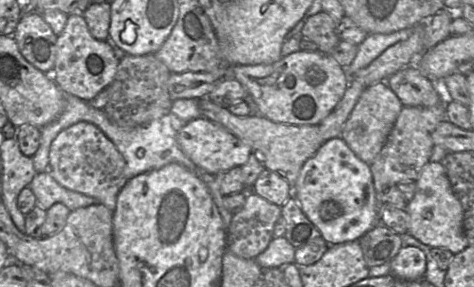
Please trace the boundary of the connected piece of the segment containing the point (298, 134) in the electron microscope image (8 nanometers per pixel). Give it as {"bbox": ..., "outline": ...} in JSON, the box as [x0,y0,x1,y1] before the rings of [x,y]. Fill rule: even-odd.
{"bbox":[199,97,324,185],"outline":[[[207,97],[199,99],[201,117],[221,125],[234,135],[248,143],[253,154],[264,168],[274,171],[294,185],[303,164],[312,157],[324,143],[318,124],[293,125],[274,122],[259,113],[237,116],[227,107],[215,104]]]}

